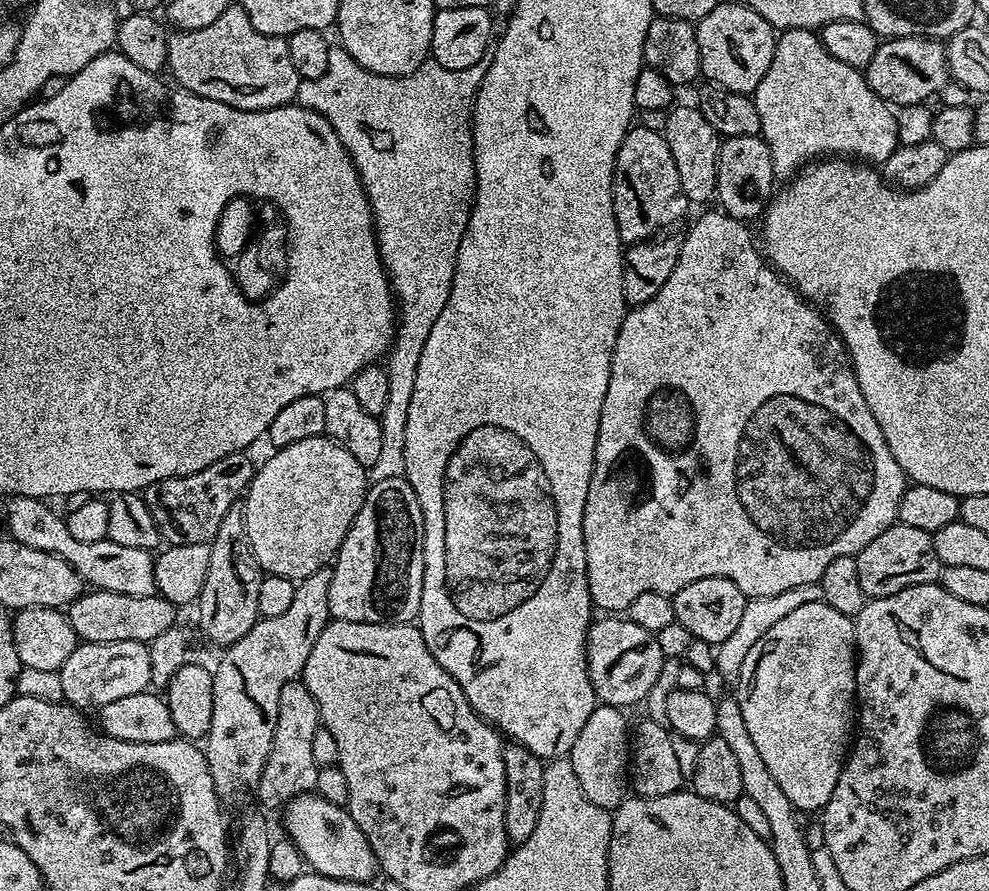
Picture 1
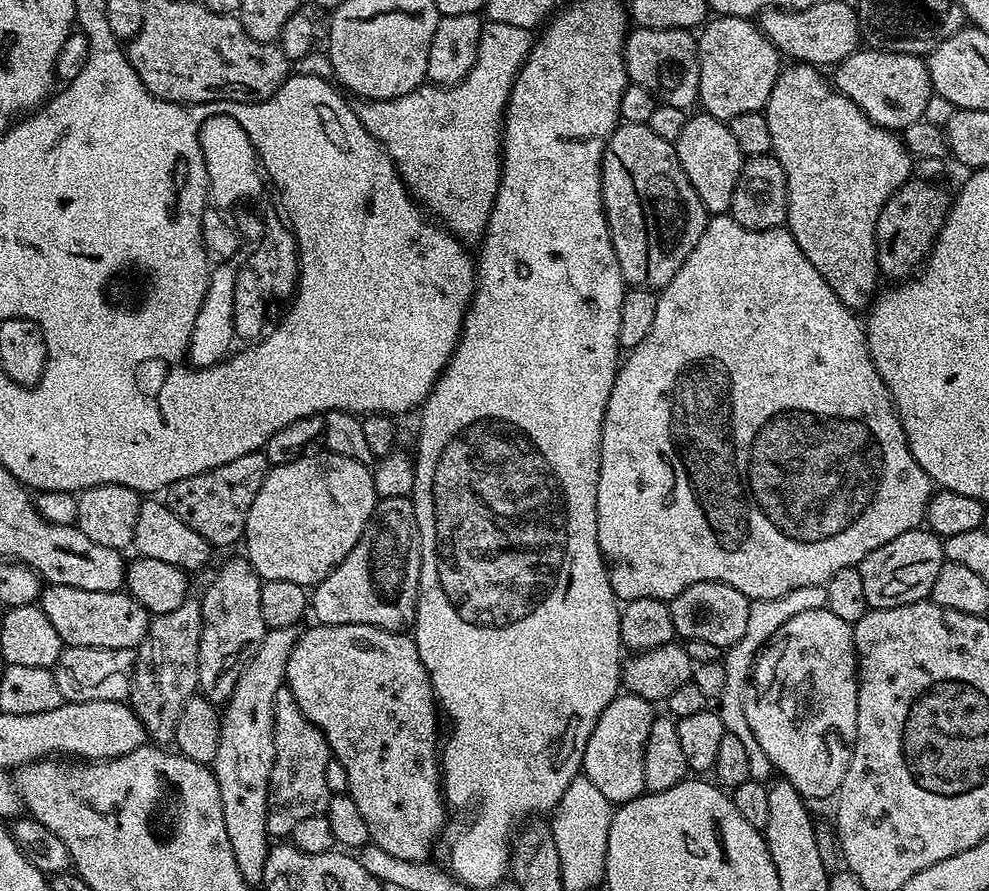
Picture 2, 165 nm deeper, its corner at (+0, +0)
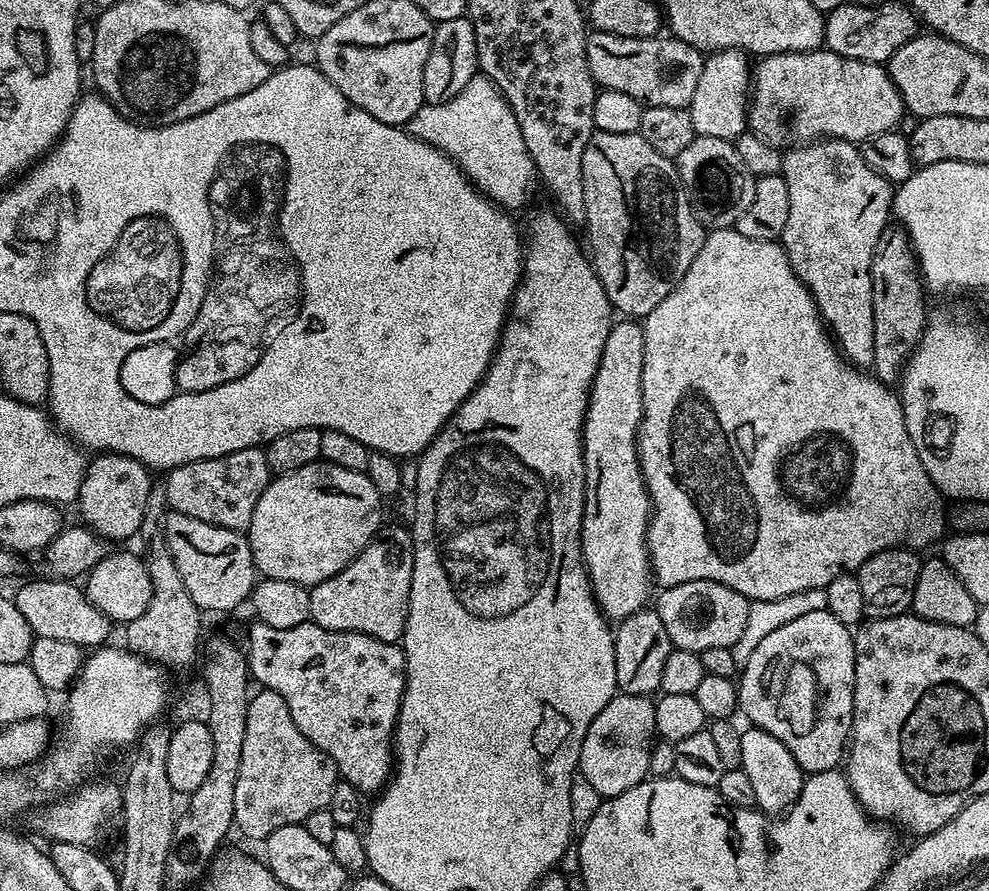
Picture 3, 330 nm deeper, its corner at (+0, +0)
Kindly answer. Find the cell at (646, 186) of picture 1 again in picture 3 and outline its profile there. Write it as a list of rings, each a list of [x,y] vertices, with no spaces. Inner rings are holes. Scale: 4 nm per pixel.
[[[595,131],[582,154],[582,182],[585,186],[584,222],[586,227],[588,226],[588,240],[592,243],[590,256],[596,265],[596,272],[600,275],[600,281],[604,284],[604,289],[610,298],[613,309],[617,313],[624,312],[620,314],[628,318],[648,316],[682,282],[684,275],[691,270],[694,258],[700,253],[700,248],[706,239],[706,228],[700,225],[700,220],[696,217],[695,210],[692,209],[694,200],[684,183],[684,179],[680,177],[679,167],[669,157],[658,154],[658,150],[654,150],[654,146],[650,146],[650,142],[646,142],[646,138],[639,132],[606,134],[605,132]]]

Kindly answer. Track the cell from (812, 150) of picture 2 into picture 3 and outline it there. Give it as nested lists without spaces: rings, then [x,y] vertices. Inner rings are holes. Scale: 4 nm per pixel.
[[[821,140],[789,151],[783,157],[782,175],[790,190],[790,218],[782,243],[788,249],[795,269],[811,289],[830,331],[849,364],[868,370],[876,363],[876,293],[878,281],[874,275],[874,261],[885,239],[888,211],[894,208],[894,186],[871,167],[863,151],[850,140]]]

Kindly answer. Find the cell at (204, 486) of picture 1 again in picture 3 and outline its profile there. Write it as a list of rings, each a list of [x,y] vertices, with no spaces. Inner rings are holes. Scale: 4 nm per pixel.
[[[263,447],[238,450],[218,458],[206,458],[198,462],[186,462],[171,469],[162,481],[164,503],[171,511],[198,518],[198,522],[210,522],[226,530],[244,532],[254,518],[254,506],[266,490],[270,473],[268,454]]]

